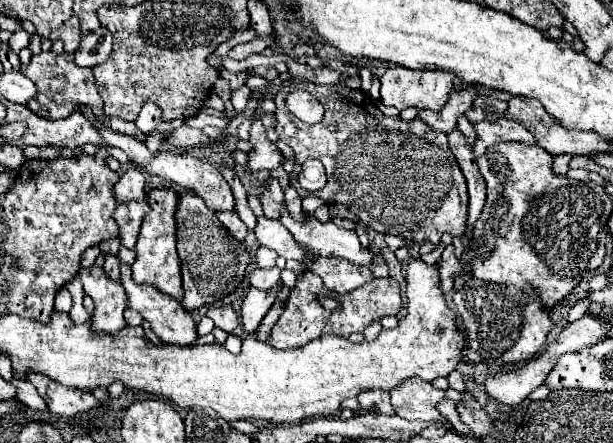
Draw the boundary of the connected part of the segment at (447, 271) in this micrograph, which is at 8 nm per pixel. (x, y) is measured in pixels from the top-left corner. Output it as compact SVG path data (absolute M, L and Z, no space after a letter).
M446 246L440 260L436 262L436 268L438 268L438 274L440 274L440 290L444 294L448 294L452 288L454 288L454 278L458 276L458 260L454 256L454 246Z

